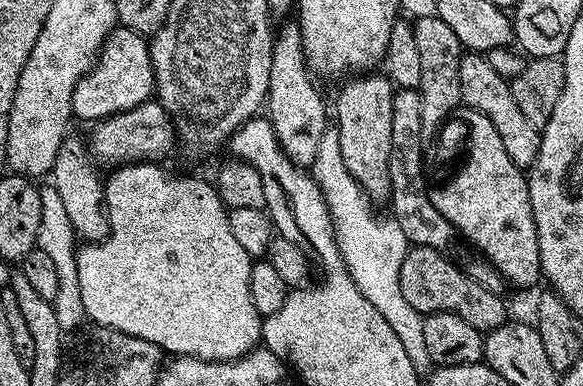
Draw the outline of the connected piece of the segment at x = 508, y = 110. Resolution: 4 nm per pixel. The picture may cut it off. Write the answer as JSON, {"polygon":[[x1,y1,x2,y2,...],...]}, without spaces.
{"polygon":[[467,53,459,61,461,77,461,103,464,108,481,113,493,121,493,129,501,136,501,145,505,145,505,153,509,153,513,165,529,169,537,161,539,152,540,128,533,125,521,113,517,100,513,98,511,84,489,66,486,54]]}

